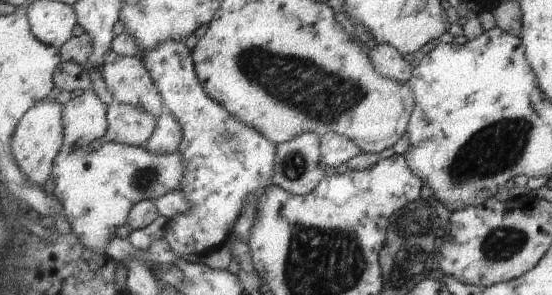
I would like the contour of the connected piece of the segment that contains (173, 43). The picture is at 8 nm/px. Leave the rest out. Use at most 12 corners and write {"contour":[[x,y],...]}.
{"contour":[[184,40],[142,58],[181,123],[180,257],[226,243],[278,146],[209,95]]}

